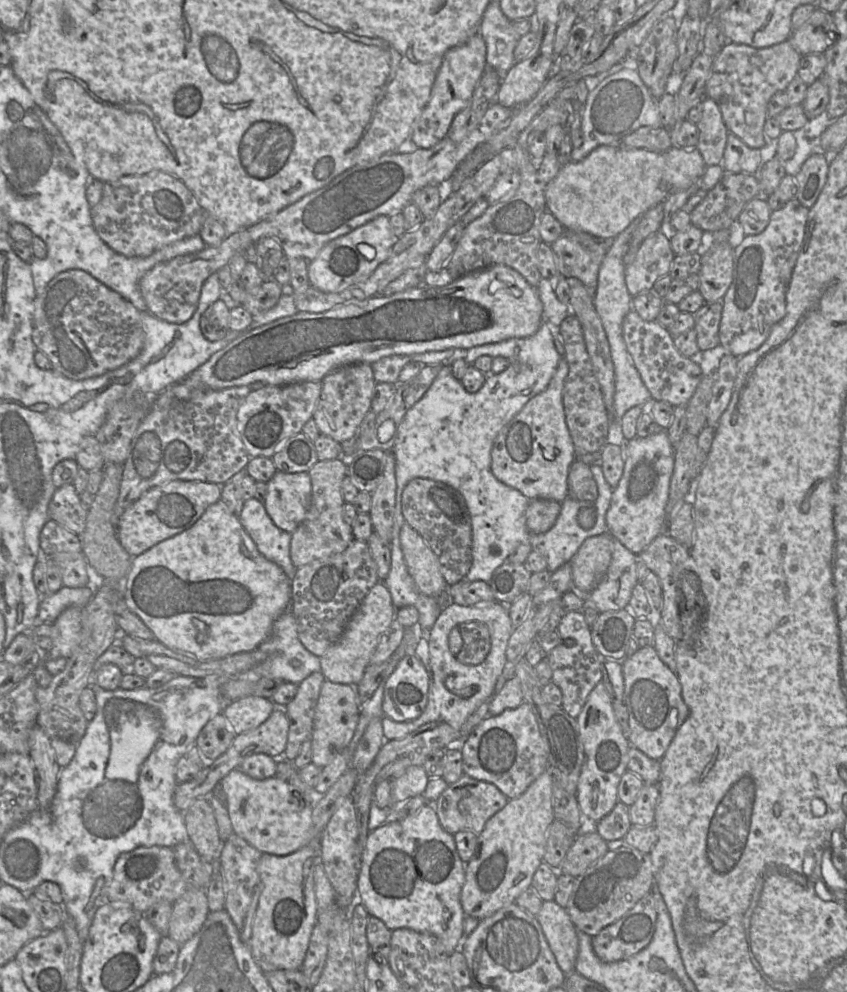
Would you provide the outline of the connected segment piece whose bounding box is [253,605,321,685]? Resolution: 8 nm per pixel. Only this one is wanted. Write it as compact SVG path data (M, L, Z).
M291 605L277 618L270 636L258 646L258 649L265 653L265 659L256 665L253 671L261 678L279 678L284 682L299 685L312 673L321 671L320 657L308 651L299 640L297 624L291 611Z

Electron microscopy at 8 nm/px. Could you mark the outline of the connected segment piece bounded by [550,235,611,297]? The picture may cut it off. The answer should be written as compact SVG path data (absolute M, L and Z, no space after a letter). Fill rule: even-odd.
M561 236L550 245L560 276L579 279L589 294L594 297L600 265L610 241L602 240L592 245L582 245L571 238Z

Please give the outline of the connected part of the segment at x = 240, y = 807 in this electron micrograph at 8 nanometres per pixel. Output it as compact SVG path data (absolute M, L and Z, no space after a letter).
M234 769L220 784L227 794L226 808L234 833L262 853L289 855L308 845L314 838L314 808L299 789L287 781L276 777L257 780L240 769Z

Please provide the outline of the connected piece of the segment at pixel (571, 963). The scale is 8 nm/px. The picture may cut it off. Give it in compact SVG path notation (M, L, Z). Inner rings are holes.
M543 901L535 917L561 971L564 974L575 971L578 936L567 910L554 901Z

